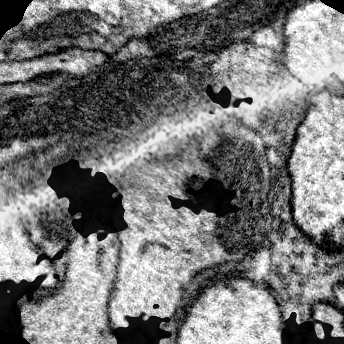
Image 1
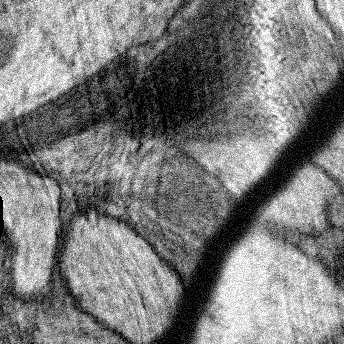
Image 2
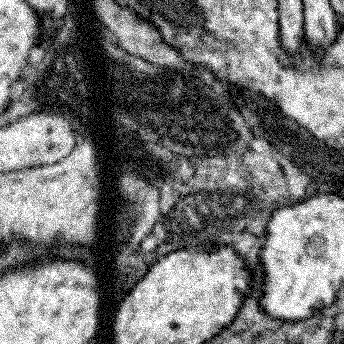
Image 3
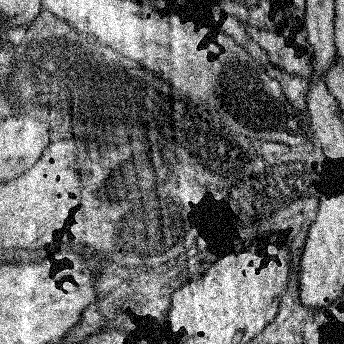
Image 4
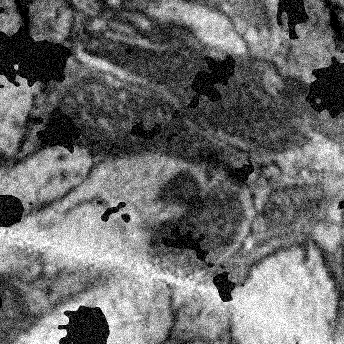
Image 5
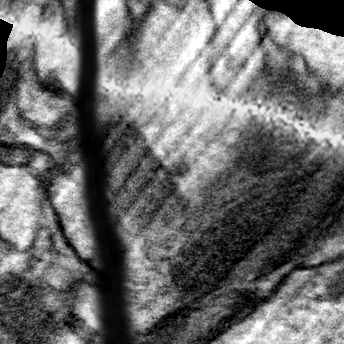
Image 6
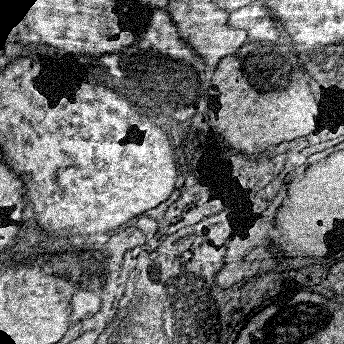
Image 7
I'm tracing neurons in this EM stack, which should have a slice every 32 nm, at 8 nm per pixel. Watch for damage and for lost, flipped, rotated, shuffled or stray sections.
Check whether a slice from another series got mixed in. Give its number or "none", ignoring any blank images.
7

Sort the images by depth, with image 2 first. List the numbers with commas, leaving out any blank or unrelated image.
2, 6, 1, 5, 3, 4

